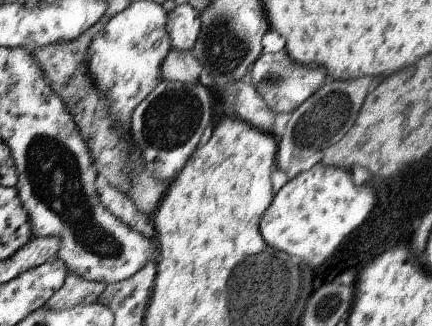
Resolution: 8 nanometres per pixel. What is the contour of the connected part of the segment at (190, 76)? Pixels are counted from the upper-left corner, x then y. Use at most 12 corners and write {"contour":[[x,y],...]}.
{"contour":[[171,48],[162,78],[199,82],[203,67],[191,51]]}

